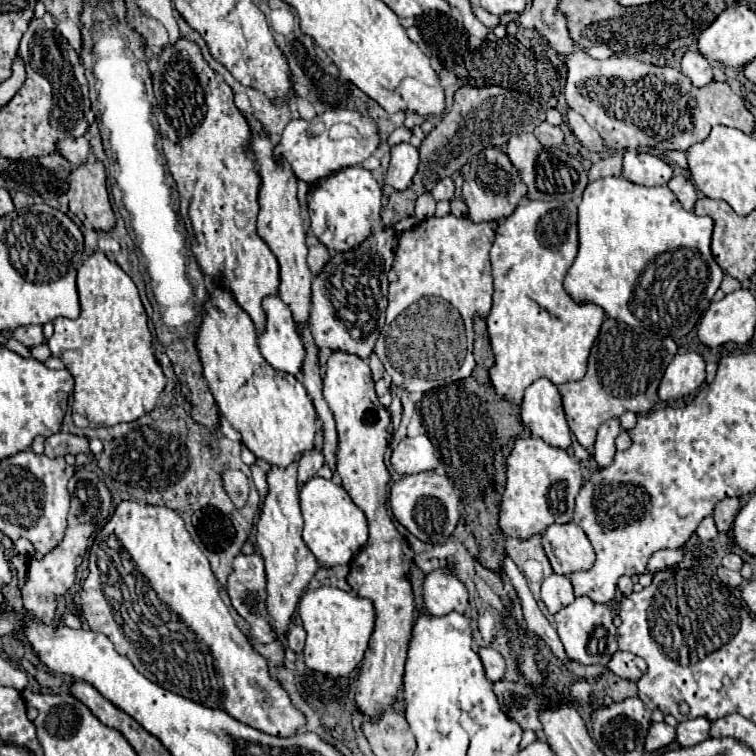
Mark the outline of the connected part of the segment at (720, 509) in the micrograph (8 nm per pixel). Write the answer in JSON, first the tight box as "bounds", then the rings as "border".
{"bounds":[713,497,741,533],"border":[[[729,497],[729,499],[723,499],[715,505],[715,511],[713,511],[713,519],[715,519],[715,525],[721,533],[725,533],[731,525],[733,525],[733,519],[739,511],[741,503],[737,497]]]}

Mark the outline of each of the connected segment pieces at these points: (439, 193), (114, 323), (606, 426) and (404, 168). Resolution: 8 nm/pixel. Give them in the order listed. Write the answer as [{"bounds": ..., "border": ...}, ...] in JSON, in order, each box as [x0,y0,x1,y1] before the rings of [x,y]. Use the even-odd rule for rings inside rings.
[{"bounds":[431,177,455,201],"border":[[[445,177],[445,179],[441,179],[435,187],[433,187],[433,191],[431,191],[431,195],[433,195],[433,199],[435,201],[449,201],[449,199],[453,199],[453,191],[455,191],[455,185],[453,185],[453,181],[449,179],[449,177]]]},{"bounds":[47,251,167,427],"border":[[[97,251],[97,253],[93,253],[93,255],[79,267],[79,271],[77,271],[77,289],[79,289],[79,299],[81,299],[81,315],[79,315],[77,319],[55,319],[55,321],[53,321],[53,325],[55,325],[53,337],[47,341],[47,345],[49,345],[49,349],[51,349],[51,355],[59,357],[59,359],[65,363],[65,367],[69,369],[69,373],[73,375],[73,379],[75,379],[75,389],[73,389],[73,423],[75,423],[77,427],[113,427],[113,425],[117,425],[117,423],[129,423],[129,421],[139,419],[139,417],[145,415],[145,413],[151,413],[153,407],[155,407],[155,403],[157,403],[159,393],[163,391],[163,387],[165,387],[165,383],[167,383],[167,379],[165,379],[165,375],[163,375],[161,365],[159,365],[157,359],[155,359],[153,339],[151,339],[151,331],[149,331],[149,327],[147,327],[147,313],[145,313],[145,309],[143,309],[143,303],[141,303],[141,299],[139,299],[139,291],[137,291],[135,283],[131,281],[131,277],[129,277],[117,263],[109,261],[109,259],[105,257],[105,253]]]},{"bounds":[593,419,621,467],"border":[[[611,419],[607,423],[603,423],[599,427],[597,433],[597,441],[595,441],[595,451],[593,457],[601,467],[611,465],[613,457],[615,457],[615,437],[621,433],[621,425],[619,419]]]},{"bounds":[387,143,419,189],"border":[[[397,143],[389,149],[391,161],[387,167],[387,183],[395,189],[407,189],[411,185],[413,175],[417,173],[419,153],[411,143]]]}]

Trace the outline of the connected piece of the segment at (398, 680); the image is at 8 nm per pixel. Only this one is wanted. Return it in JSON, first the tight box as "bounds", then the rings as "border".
{"bounds":[323,355,415,719],"border":[[[329,355],[327,373],[323,379],[323,395],[337,423],[337,473],[353,503],[365,513],[369,525],[369,539],[353,559],[347,583],[359,597],[373,601],[375,607],[375,629],[361,663],[355,701],[365,717],[377,719],[397,701],[397,691],[403,687],[407,647],[415,621],[415,601],[409,581],[411,561],[403,551],[401,533],[387,515],[387,483],[391,477],[383,457],[387,451],[387,431],[391,417],[375,395],[367,361],[359,359],[357,355]]]}

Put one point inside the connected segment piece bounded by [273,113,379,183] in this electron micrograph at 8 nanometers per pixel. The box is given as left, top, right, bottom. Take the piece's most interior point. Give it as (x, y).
(312, 155)

